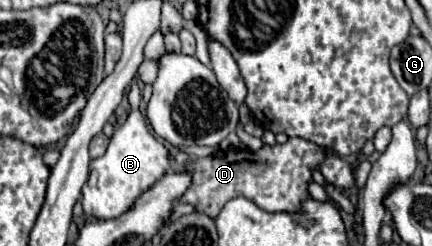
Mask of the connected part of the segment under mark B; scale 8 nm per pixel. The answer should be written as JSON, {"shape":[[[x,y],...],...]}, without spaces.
{"shape":[[[134,105],[124,125],[120,125],[110,137],[106,153],[94,159],[90,167],[98,171],[98,181],[94,187],[82,189],[84,213],[96,219],[114,219],[134,207],[134,201],[170,169],[170,161],[168,149],[152,135],[146,119],[138,111],[138,105]]]}

